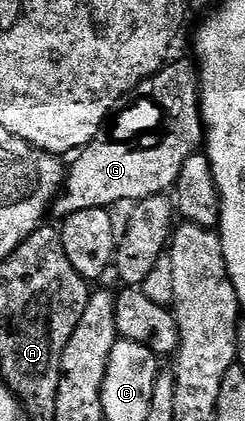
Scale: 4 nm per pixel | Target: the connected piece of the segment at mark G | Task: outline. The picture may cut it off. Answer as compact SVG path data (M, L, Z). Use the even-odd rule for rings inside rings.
M192 59L175 60L137 85L132 93L138 128L134 136L106 144L94 142L76 153L77 161L68 165L64 185L53 201L52 215L64 218L79 210L112 209L113 204L124 200L136 202L168 193L176 185L183 162L195 155L200 144L202 147L203 125L198 65Z

